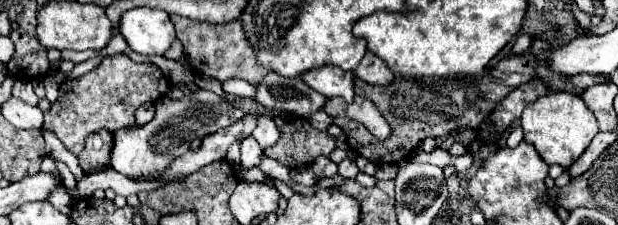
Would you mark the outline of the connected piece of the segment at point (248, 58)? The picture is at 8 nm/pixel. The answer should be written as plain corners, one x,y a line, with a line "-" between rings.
175,18
175,32
177,38
183,42
183,50
189,56
191,66
205,76
217,78
225,82
229,78
241,78
249,84
259,84
261,78
269,72
269,68
261,68
257,64
253,46
245,40
245,30
241,20
227,22
227,24
209,24
209,22
193,22
189,18

